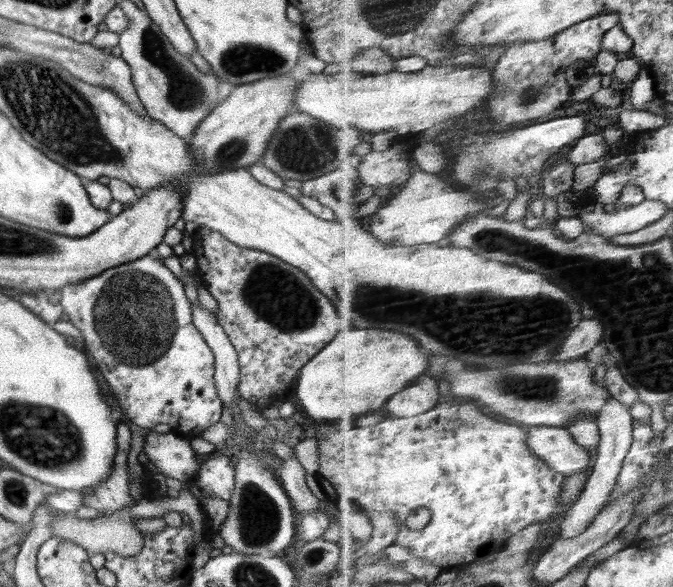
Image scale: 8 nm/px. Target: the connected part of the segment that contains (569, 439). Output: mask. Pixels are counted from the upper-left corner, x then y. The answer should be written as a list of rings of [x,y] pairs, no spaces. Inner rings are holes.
[[[529,427],[529,445],[534,454],[566,476],[584,472],[592,462],[591,452],[578,444],[567,427]]]

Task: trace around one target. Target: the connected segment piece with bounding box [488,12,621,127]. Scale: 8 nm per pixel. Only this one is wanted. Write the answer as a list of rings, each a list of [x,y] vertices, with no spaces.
[[[617,12],[602,13],[598,16],[589,18],[580,24],[571,26],[563,30],[559,35],[541,40],[540,42],[516,42],[502,55],[499,65],[495,70],[495,81],[501,84],[501,88],[491,96],[489,102],[489,112],[502,127],[518,122],[530,122],[542,116],[548,116],[562,108],[564,102],[572,98],[573,86],[565,78],[564,72],[578,60],[592,60],[603,51],[605,36],[613,28],[621,24],[621,14]]]

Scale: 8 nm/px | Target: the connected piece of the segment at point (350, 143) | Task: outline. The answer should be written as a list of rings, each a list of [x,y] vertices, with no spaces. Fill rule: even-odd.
[[[300,111],[287,114],[268,141],[260,162],[284,180],[312,180],[339,167],[356,168],[369,144],[369,134],[359,128],[337,129]]]

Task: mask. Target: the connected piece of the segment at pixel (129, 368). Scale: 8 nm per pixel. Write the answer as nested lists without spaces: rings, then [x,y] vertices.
[[[146,255],[78,284],[67,284],[60,294],[59,303],[82,333],[86,350],[96,362],[99,379],[114,394],[130,421],[146,430],[167,424],[172,432],[190,439],[220,421],[223,404],[214,384],[215,357],[194,326],[182,281],[162,261]]]

